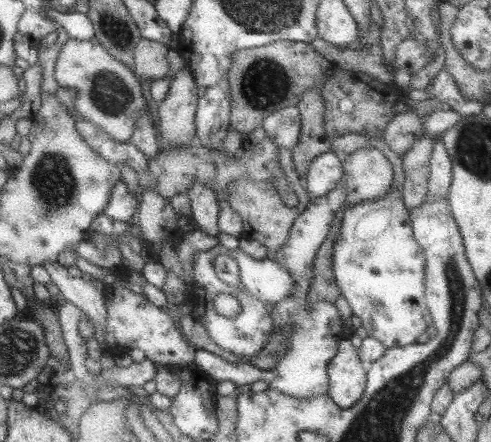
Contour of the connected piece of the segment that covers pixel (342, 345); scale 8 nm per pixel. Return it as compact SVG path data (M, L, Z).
M340 339L335 356L327 364L328 397L339 409L351 408L363 395L366 370L350 340Z

